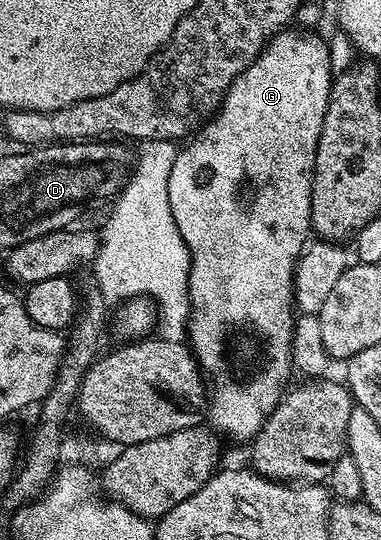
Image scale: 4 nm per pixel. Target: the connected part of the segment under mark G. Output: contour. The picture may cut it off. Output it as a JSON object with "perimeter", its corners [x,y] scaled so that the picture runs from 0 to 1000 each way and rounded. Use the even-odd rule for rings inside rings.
{"perimeter":[[[759,50],[738,54],[703,74],[701,83],[682,100],[667,109],[667,117],[656,117],[656,124],[646,124],[646,131],[635,131],[635,139],[625,139],[609,150],[609,157],[593,169],[588,187],[580,191],[577,200],[556,211],[554,219],[525,233],[520,244],[491,263],[493,269],[486,276],[475,274],[465,281],[457,294],[457,309],[446,317],[446,391],[457,391],[457,413],[467,413],[467,428],[478,435],[478,443],[488,450],[488,457],[504,474],[504,493],[499,494],[499,509],[493,511],[493,552],[504,563],[504,580],[493,587],[493,613],[488,619],[491,637],[499,641],[504,656],[514,659],[514,669],[525,674],[525,681],[541,700],[543,719],[551,722],[551,733],[541,743],[541,780],[549,789],[570,804],[591,809],[612,809],[619,817],[659,819],[664,809],[701,780],[701,772],[711,769],[732,748],[738,737],[745,735],[751,722],[759,719],[756,696],[772,691],[772,678],[766,672],[766,615],[777,611],[777,598],[782,593],[780,574],[772,570],[772,548],[766,543],[766,519],[777,515],[777,487],[787,481],[790,469],[803,459],[803,448],[814,439],[814,426],[819,422],[819,319],[829,307],[829,274],[835,272],[835,257],[845,250],[845,228],[856,220],[856,198],[866,183],[866,169],[871,167],[871,152],[877,148],[877,130],[869,120],[869,102],[864,98],[864,78],[840,69],[827,69],[827,59],[801,57],[787,50]]]}

